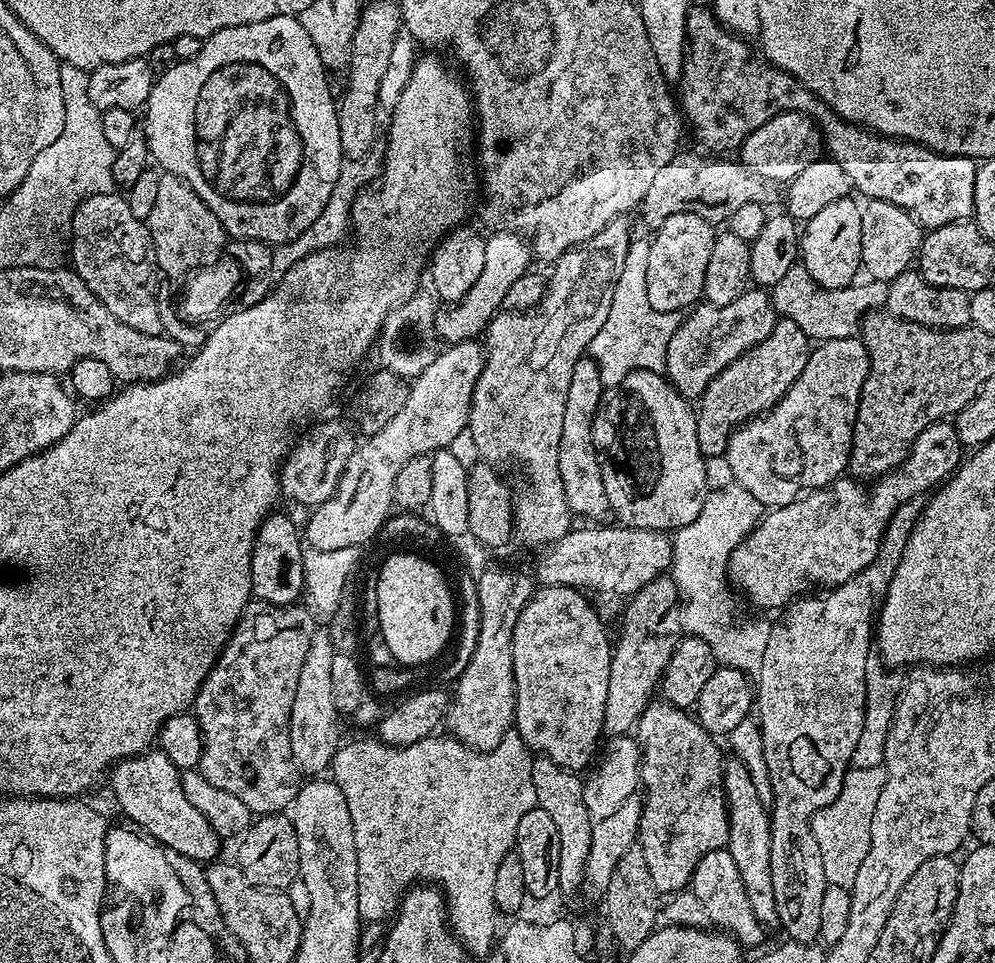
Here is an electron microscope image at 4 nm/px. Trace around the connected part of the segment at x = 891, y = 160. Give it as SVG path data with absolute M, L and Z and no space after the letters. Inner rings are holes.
M689 7L688 17L686 18L686 30L688 31L688 47L684 57L684 74L682 77L682 85L684 84L684 104L682 100L682 116L692 127L692 132L705 144L708 148L713 148L713 153L728 154L731 150L739 149L740 143L749 136L754 130L758 130L758 126L763 126L765 122L770 122L770 118L774 118L779 112L803 112L805 116L809 116L820 128L820 135L824 137L823 151L827 153L831 160L838 162L838 166L842 166L842 170L846 170L846 178L850 178L853 189L857 193L861 192L864 198L868 200L881 200L882 202L894 202L894 206L902 206L902 210L906 210L912 217L920 223L921 229L931 230L933 228L941 228L947 224L959 224L967 221L972 216L974 210L974 178L976 177L977 161L972 160L969 156L942 156L939 152L932 152L928 148L924 148L921 144L909 144L906 140L897 140L890 136L881 136L879 132L871 131L867 128L861 128L859 124L849 124L833 110L830 106L826 106L826 102L822 102L810 90L803 88L798 81L788 72L783 72L780 68L775 68L769 64L767 60L761 58L755 51L754 53L748 49L749 41L741 38L734 32L728 31L715 14L707 7L696 8Z

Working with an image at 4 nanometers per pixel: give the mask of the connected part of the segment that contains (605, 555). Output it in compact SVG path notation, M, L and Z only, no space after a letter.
M623 526L584 527L588 528L573 527L563 538L547 545L539 553L541 556L536 560L534 576L541 585L581 590L593 588L608 596L631 598L671 569L672 542L669 533Z

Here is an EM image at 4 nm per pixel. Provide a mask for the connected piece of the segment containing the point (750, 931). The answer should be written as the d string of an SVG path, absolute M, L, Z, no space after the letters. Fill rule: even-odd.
M727 847L715 848L710 854L706 854L706 858L702 858L702 862L698 862L690 881L690 891L706 908L711 923L717 929L731 933L737 944L747 946L763 942L766 929L758 922L758 918L754 918L754 910L750 910L738 866L734 866L734 858L730 858Z

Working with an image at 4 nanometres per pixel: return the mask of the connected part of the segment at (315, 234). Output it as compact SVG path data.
M376 154L371 157L372 164L364 160L345 160L340 165L340 173L338 174L338 182L334 182L334 190L330 194L330 202L326 202L326 206L322 210L322 214L318 214L318 218L314 218L314 226L310 226L306 230L302 230L302 234L298 234L298 238L294 238L289 244L275 245L272 253L273 273L283 274L291 270L300 260L305 260L312 252L323 252L331 249L344 235L349 235L350 221L354 216L354 201L357 196L361 195L362 190L368 183L375 181L379 177L383 166L383 155Z

